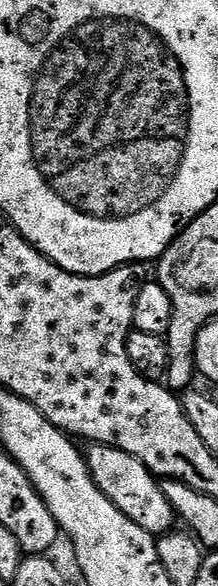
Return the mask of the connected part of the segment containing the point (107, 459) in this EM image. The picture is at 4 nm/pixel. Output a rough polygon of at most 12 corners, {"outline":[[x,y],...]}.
{"outline":[[119,448],[85,451],[94,483],[156,537],[177,521],[162,484]]}

